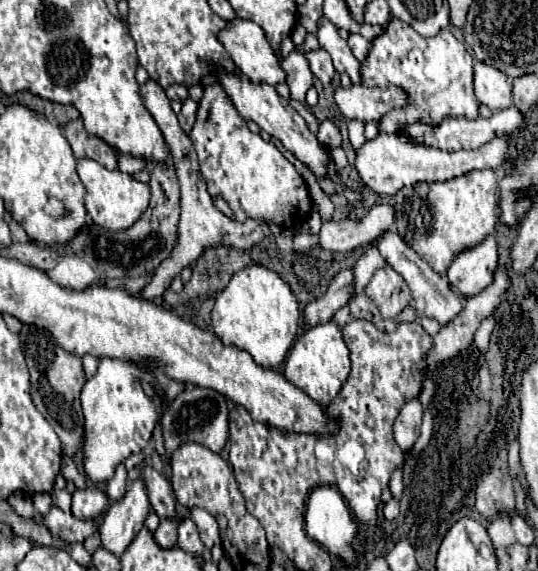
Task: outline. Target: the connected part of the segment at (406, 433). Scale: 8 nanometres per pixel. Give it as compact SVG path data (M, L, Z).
M419 398L407 400L405 406L401 408L397 420L395 420L395 442L407 450L415 444L415 440L419 438L419 428L421 428L421 420L423 420L423 404L419 402Z

